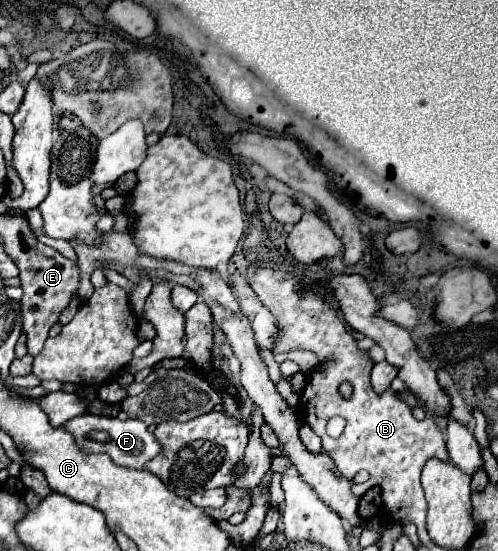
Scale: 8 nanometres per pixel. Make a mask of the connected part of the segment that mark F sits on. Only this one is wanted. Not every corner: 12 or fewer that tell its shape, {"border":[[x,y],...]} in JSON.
{"border":[[84,413],[62,427],[86,453],[144,469],[160,449],[142,421]]}

